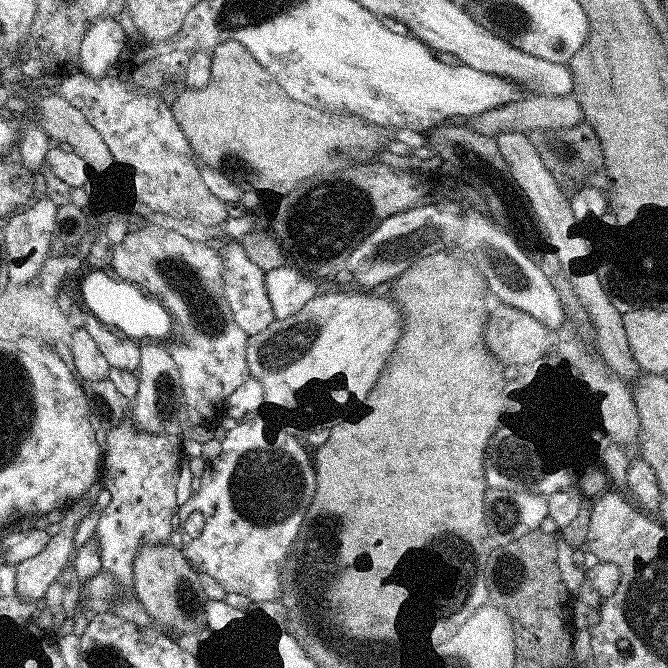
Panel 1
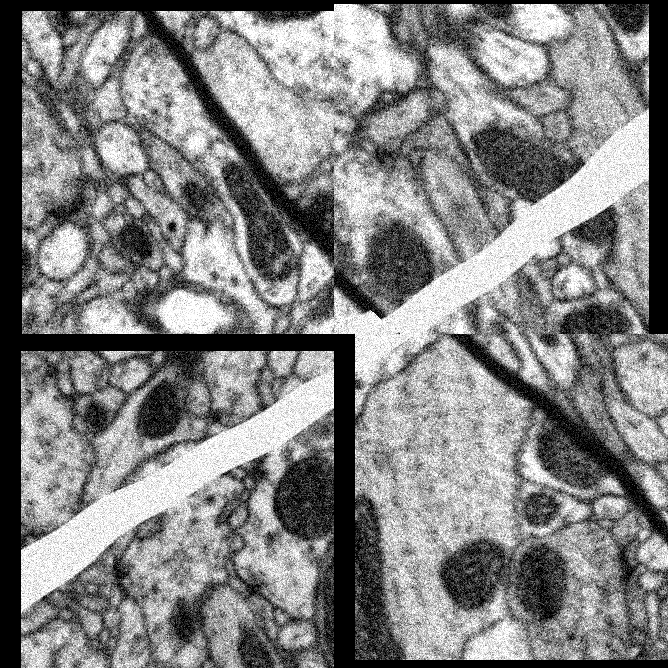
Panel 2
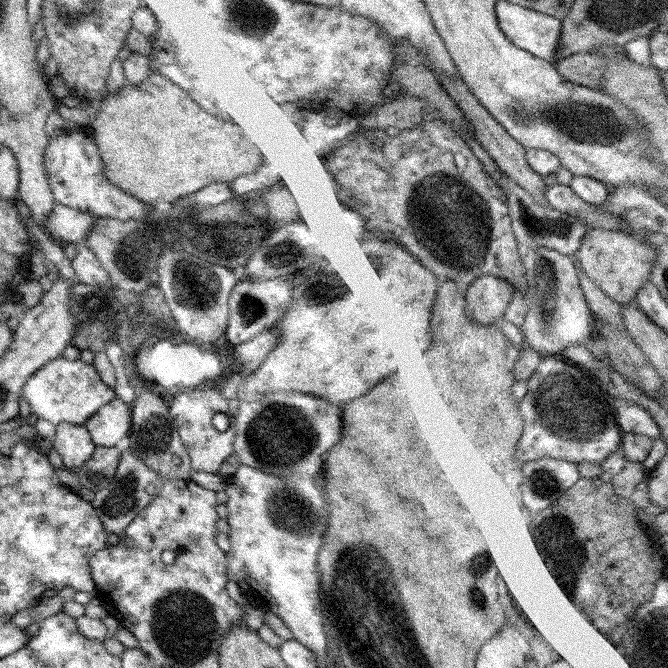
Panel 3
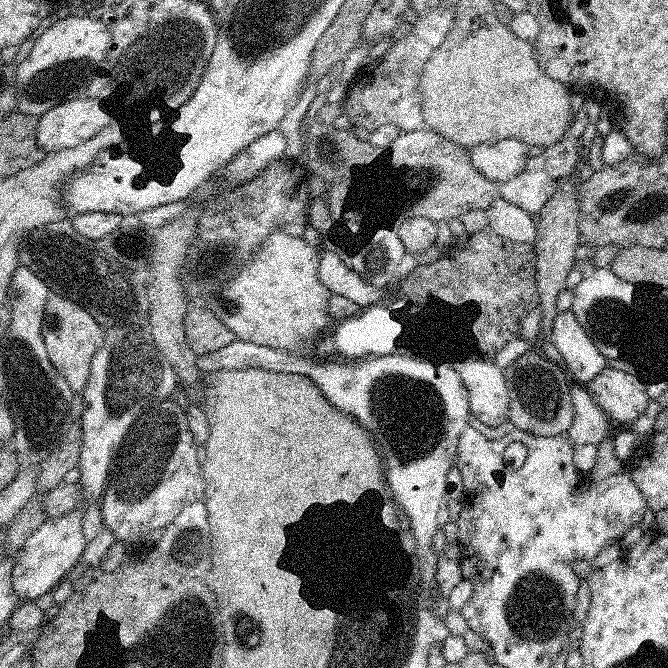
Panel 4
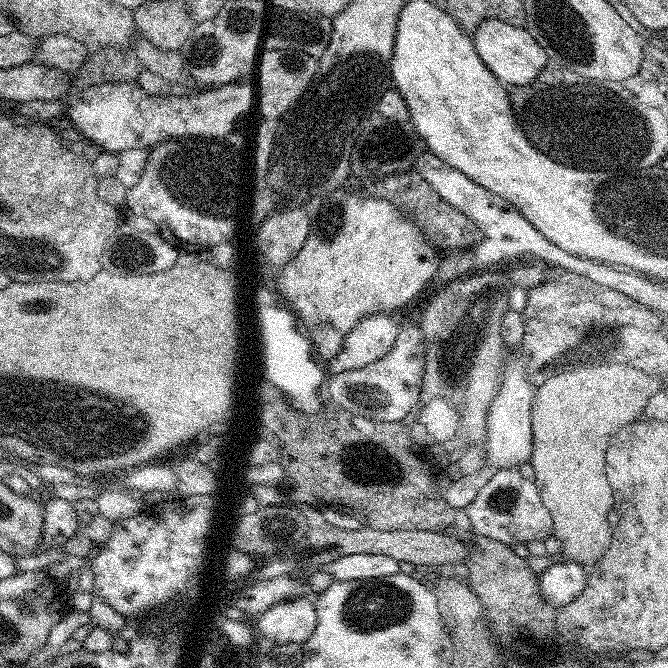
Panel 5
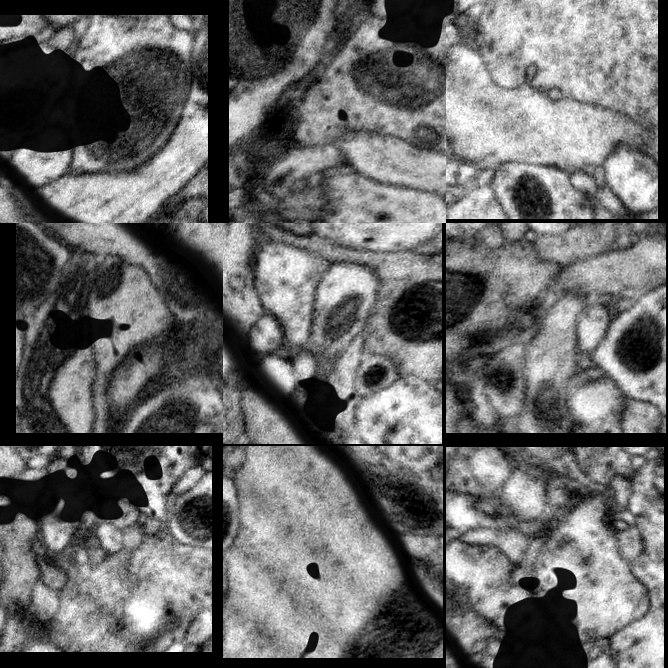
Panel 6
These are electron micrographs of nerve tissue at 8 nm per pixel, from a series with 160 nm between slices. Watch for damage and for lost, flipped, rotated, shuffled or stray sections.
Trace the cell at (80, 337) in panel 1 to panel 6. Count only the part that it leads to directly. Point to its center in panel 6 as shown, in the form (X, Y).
(640, 421)

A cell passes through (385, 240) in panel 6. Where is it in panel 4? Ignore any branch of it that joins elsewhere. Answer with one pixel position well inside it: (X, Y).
(416, 235)

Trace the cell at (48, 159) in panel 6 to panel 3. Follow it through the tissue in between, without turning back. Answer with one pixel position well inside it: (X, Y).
(536, 33)

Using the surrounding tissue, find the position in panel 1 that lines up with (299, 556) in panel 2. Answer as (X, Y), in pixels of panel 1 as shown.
(247, 543)

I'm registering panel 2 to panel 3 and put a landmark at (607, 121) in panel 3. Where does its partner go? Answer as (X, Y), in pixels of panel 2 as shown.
(612, 219)

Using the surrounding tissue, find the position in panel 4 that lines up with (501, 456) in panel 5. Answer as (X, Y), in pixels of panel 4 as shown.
(485, 169)

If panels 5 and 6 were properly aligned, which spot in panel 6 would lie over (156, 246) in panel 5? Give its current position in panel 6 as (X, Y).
(188, 492)

